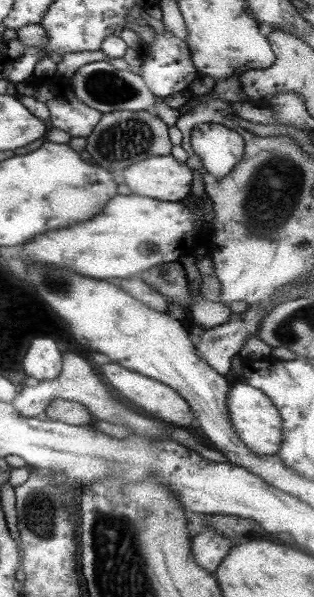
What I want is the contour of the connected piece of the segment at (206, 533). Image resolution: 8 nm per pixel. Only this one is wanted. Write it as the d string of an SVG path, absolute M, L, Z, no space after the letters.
M204 527L191 539L192 558L206 570L214 572L220 560L228 554L230 540L212 527Z

